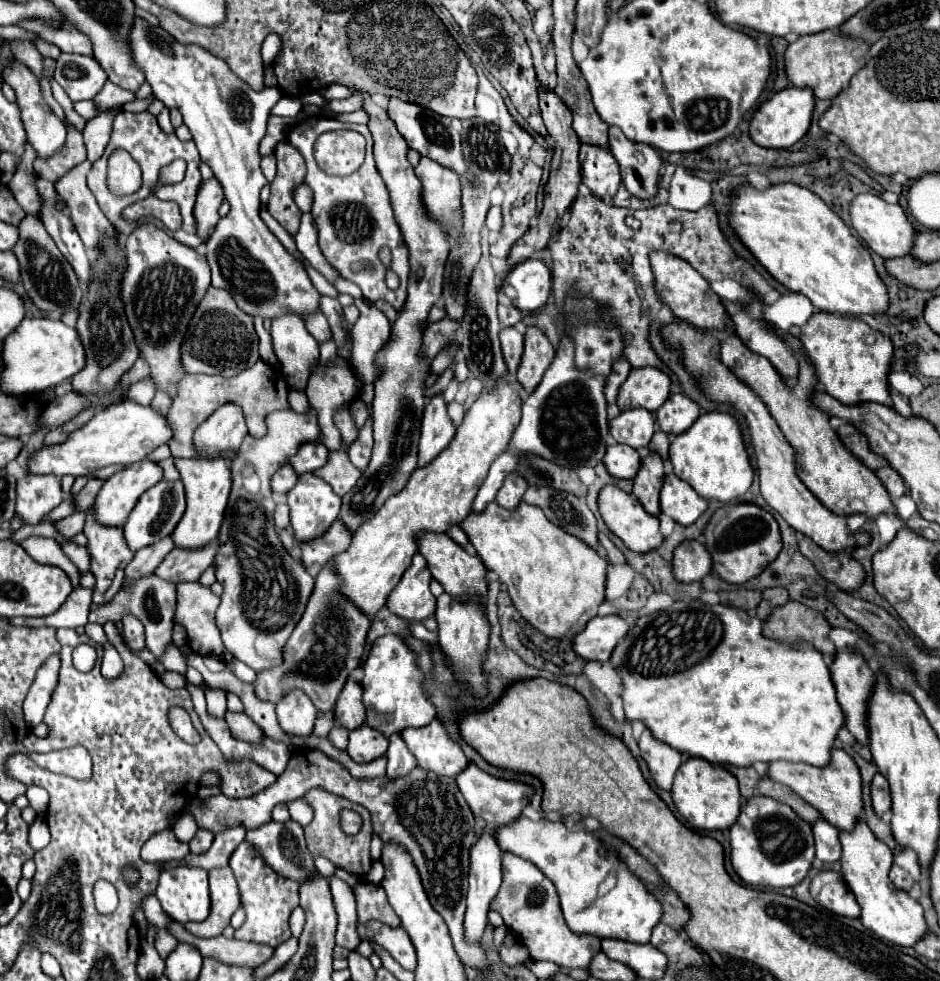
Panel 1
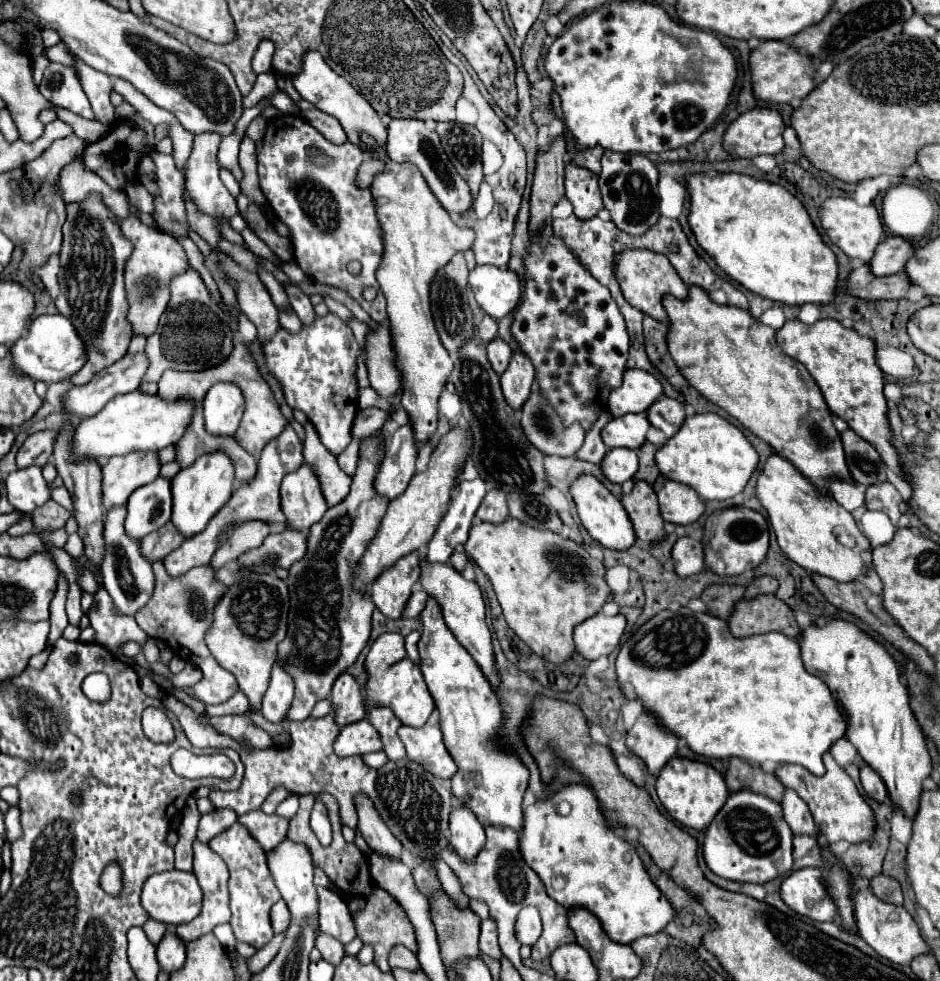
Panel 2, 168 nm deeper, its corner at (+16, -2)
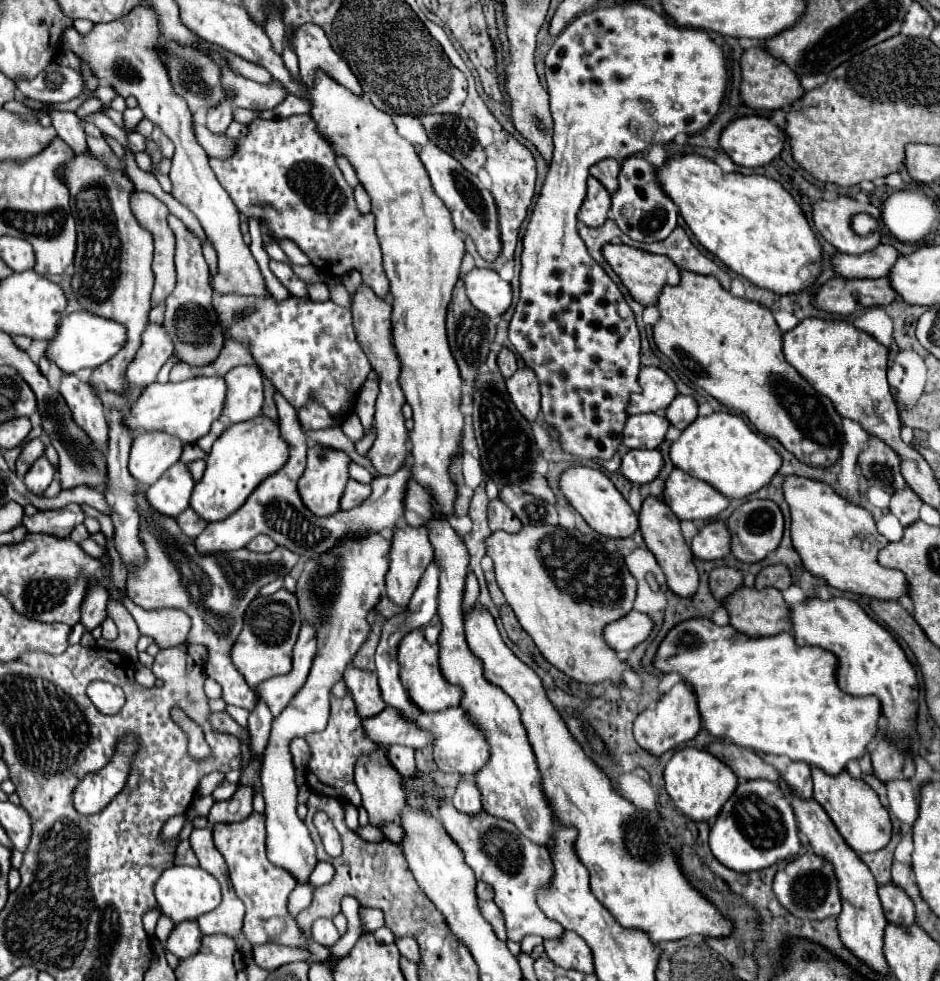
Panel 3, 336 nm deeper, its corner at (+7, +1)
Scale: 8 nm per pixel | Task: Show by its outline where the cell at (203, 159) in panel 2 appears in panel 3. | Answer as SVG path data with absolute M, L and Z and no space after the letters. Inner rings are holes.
M223 102L221 106L213 108L207 112L207 128L213 134L225 134L229 124L233 122L233 112L231 112L231 102Z

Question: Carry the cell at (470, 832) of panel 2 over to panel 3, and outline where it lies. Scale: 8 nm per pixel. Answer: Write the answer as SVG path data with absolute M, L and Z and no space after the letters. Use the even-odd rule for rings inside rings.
M461 778L459 786L457 786L457 792L453 796L453 806L461 812L461 814L467 814L467 816L475 816L481 812L481 794L475 786L473 780L467 780L467 778Z

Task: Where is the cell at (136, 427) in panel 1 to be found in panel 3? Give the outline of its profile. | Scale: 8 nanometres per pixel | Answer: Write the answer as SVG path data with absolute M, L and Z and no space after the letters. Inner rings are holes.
M191 378L179 384L149 384L141 396L129 406L123 416L123 426L131 432L165 432L179 438L183 444L193 444L205 436L211 422L221 414L221 402L225 400L225 380L223 378Z

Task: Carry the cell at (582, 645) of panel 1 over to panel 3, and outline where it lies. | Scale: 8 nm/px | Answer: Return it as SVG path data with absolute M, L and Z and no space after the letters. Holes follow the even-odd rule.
M631 610L623 618L609 622L603 630L605 642L615 650L633 650L639 642L643 642L653 630L653 620L647 614Z

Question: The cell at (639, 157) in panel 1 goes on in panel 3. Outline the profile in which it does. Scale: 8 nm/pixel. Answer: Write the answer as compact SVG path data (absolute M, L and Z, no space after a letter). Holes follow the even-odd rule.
M641 156L625 158L621 162L619 188L611 194L611 212L609 212L609 218L617 222L621 232L625 232L629 238L637 242L665 240L677 226L677 216L679 216L679 208L661 188L657 168Z

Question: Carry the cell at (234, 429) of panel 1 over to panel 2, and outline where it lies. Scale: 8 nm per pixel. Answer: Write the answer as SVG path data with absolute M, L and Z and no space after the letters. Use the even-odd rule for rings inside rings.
M220 381L204 397L206 429L216 435L234 435L244 415L244 395L236 385Z

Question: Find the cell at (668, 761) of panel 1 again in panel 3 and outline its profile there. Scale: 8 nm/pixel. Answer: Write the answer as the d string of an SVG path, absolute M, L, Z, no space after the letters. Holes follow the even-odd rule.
M677 682L669 692L665 692L653 708L643 710L633 726L633 734L637 744L653 756L663 756L669 750L679 748L683 742L691 740L701 728L701 720L697 718L697 700L685 682Z

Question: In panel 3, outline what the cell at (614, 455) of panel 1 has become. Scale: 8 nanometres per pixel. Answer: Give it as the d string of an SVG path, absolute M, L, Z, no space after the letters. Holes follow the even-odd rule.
M627 450L621 458L619 472L635 484L651 482L663 466L659 450Z

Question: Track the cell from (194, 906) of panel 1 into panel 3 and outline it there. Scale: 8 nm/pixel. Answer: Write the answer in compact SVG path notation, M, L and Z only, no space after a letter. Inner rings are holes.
M173 866L165 870L161 878L155 882L155 898L161 912L169 916L175 924L179 924L185 920L197 920L201 914L211 912L221 902L221 890L219 890L219 882L203 868Z

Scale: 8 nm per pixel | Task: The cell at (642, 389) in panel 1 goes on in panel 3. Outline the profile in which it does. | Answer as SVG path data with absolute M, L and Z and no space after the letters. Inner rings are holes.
M645 366L639 372L639 394L631 394L627 404L627 414L643 414L643 412L659 412L665 410L671 400L677 396L675 382L661 370L653 366Z

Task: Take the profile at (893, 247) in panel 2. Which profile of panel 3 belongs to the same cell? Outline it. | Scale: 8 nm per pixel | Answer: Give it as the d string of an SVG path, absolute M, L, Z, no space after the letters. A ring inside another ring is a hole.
M879 244L877 248L853 256L853 254L837 254L833 258L833 266L837 274L849 278L881 278L887 276L893 264L897 262L899 252L889 244Z

